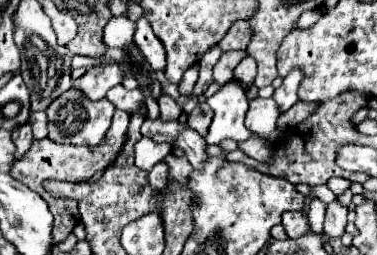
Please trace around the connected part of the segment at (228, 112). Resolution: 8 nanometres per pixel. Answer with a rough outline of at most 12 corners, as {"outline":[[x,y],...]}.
{"outline":[[234,80],[208,98],[208,144],[256,137],[244,126],[246,90]]}

